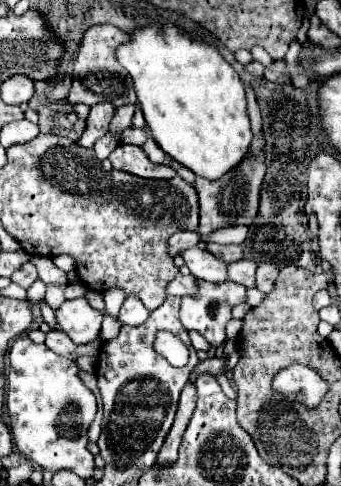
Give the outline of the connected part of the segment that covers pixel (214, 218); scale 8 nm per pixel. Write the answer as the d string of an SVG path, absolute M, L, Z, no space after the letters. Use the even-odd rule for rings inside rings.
M249 154L249 158L245 158L241 168L233 170L233 174L225 174L225 178L217 182L195 178L193 186L197 188L199 206L201 206L201 222L199 222L201 236L207 236L225 226L235 226L235 224L251 226L259 208L259 192L261 192L263 176L265 176L265 156L255 158L253 154Z

